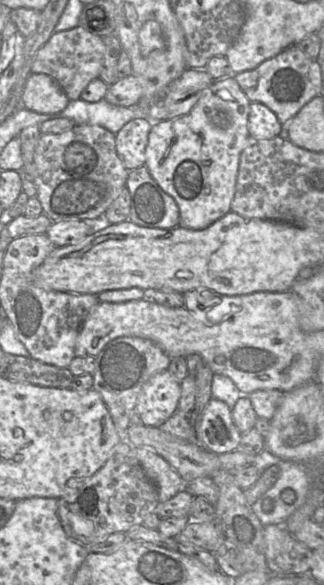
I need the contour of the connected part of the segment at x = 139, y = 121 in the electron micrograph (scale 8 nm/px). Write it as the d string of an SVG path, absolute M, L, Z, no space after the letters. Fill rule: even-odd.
M138 114L115 134L116 150L127 170L145 165L146 147L152 126L153 121Z

